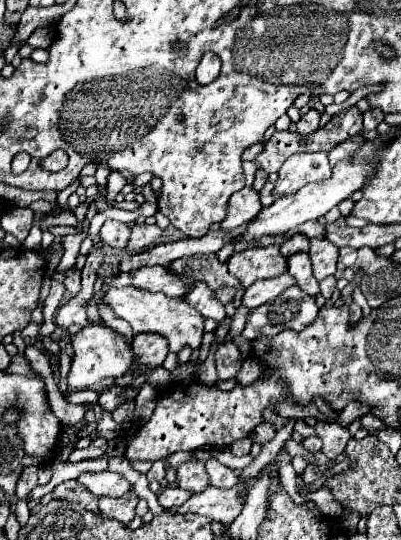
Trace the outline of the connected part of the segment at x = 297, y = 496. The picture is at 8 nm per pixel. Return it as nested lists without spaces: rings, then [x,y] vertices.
[[[282,447],[276,457],[279,464],[278,475],[281,484],[289,496],[291,496],[291,500],[293,500],[293,502],[297,502],[297,504],[307,504],[309,500],[307,500],[307,498],[297,490],[297,474],[291,464],[291,459],[292,457],[290,457],[285,452],[284,447]]]

